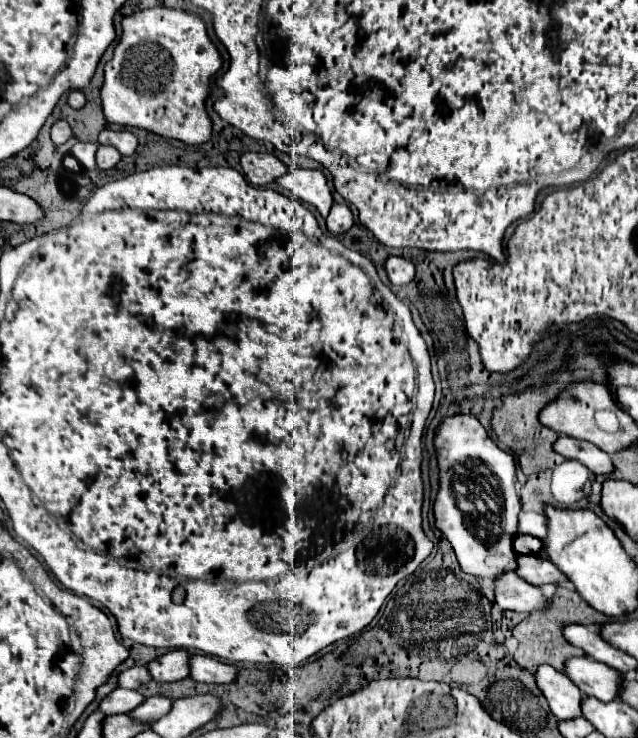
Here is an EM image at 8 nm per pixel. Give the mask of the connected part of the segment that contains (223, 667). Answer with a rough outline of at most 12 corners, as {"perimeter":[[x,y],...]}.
{"perimeter":[[191,655],[189,677],[201,683],[231,683],[233,665],[209,655]]}

